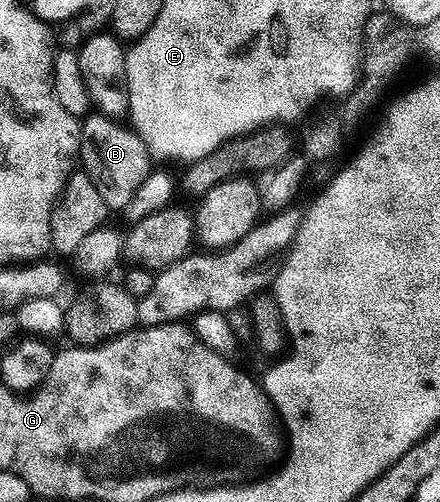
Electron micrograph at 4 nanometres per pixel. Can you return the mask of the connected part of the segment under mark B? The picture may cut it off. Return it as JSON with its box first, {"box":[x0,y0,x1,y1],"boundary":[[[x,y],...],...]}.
{"box":[79,114,154,210],"boundary":[[[89,114],[83,117],[80,129],[79,163],[82,165],[82,171],[90,178],[90,182],[94,182],[94,186],[98,186],[98,194],[102,194],[102,202],[106,202],[109,210],[123,210],[154,168],[153,157],[149,156],[148,147],[142,142],[139,134],[131,127],[123,128],[120,124],[123,123],[111,116]]]}

